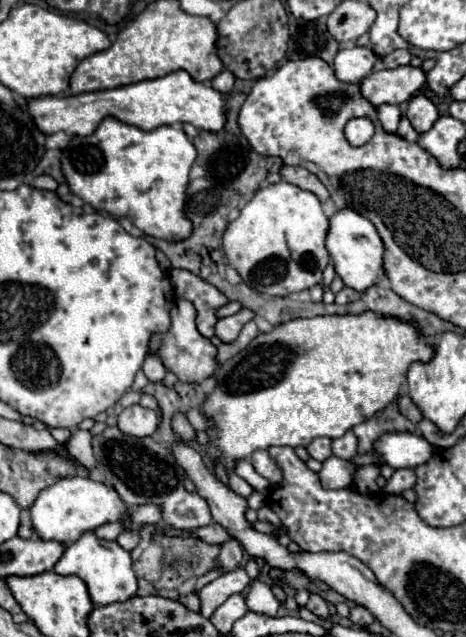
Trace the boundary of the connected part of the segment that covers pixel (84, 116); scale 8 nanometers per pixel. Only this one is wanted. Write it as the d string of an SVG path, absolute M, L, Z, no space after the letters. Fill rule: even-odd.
M174 71L160 79L140 81L118 89L36 99L28 103L28 111L34 117L38 129L46 135L58 131L64 131L68 135L92 135L104 117L116 117L146 131L162 125L192 123L196 129L216 133L224 129L228 109L226 99L220 91L208 87L208 83L194 81L186 71Z

